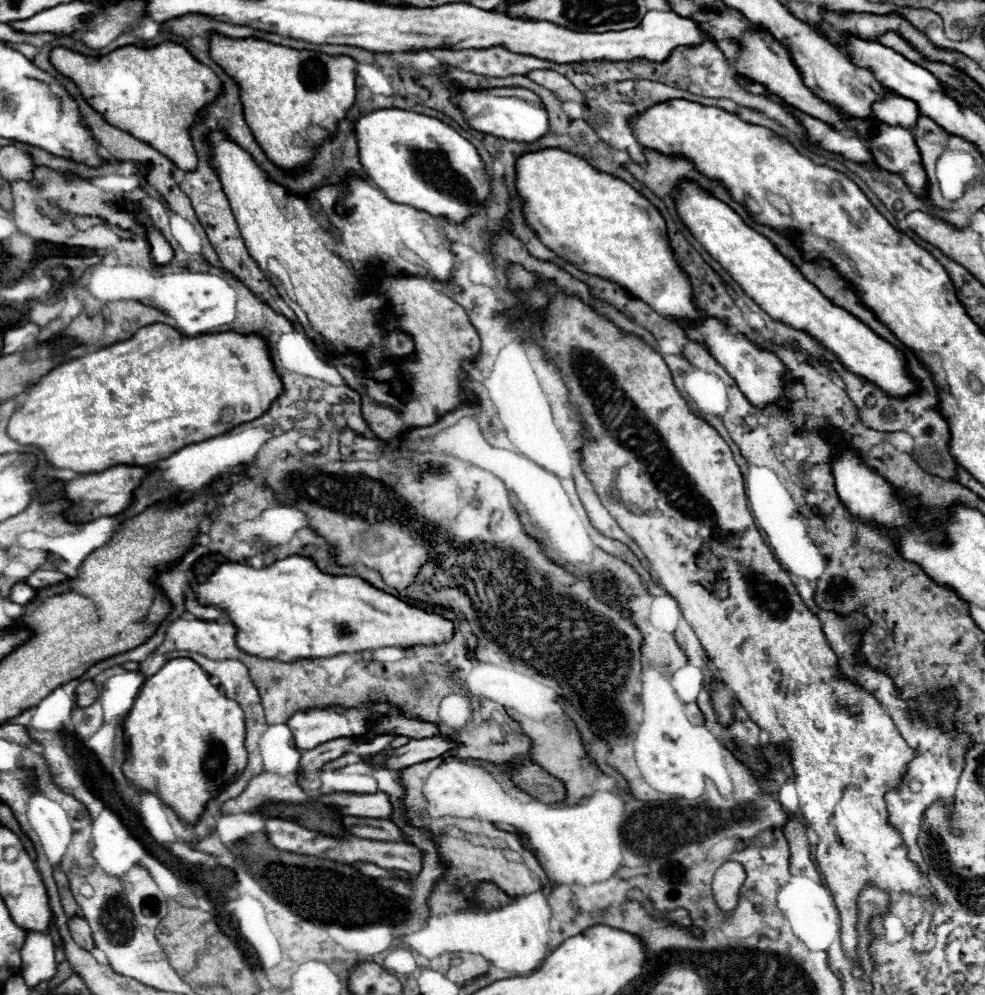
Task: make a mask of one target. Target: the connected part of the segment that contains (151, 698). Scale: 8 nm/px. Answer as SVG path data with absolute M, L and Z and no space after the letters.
M173 658L173 660L169 660L167 664L163 664L163 668L161 668L155 676L151 676L149 680L145 680L145 684L141 686L139 696L137 696L137 700L135 700L135 704L133 704L131 712L129 712L129 716L127 716L127 720L123 723L123 736L125 740L127 740L126 758L125 764L123 764L123 774L125 774L125 778L127 778L129 782L133 782L133 786L135 786L139 792L157 794L157 796L161 798L161 802L167 804L167 806L171 806L171 808L175 810L175 814L177 814L185 824L195 824L195 822L199 820L201 812L205 810L207 802L209 802L211 798L219 796L219 792L221 792L225 786L229 786L229 784L237 778L237 774L241 774L241 772L245 770L245 766L247 766L247 750L245 750L245 746L243 746L243 740L245 740L243 710L239 708L239 704L235 704L235 700L223 696L223 694L219 692L219 688L213 686L213 684L209 682L209 676L207 676L207 674L201 670L201 666L195 664L191 658Z

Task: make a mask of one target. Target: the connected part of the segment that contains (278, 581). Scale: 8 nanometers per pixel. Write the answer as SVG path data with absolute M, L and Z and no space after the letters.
M289 556L261 570L243 562L221 564L199 584L197 600L227 612L237 628L241 650L281 662L375 652L389 646L433 646L449 642L455 634L453 620L383 592L359 576L327 574L307 556Z

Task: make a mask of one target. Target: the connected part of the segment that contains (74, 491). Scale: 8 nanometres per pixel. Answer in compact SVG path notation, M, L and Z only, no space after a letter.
M113 466L113 468L107 468L103 472L97 472L97 474L87 474L87 476L81 476L77 480L71 480L67 482L65 486L65 494L69 496L69 500L73 500L75 504L81 504L85 500L89 500L91 504L91 516L93 518L99 518L99 516L115 516L123 510L127 510L133 500L135 500L135 490L141 486L141 482L145 480L145 476L149 474L149 468L143 468L143 466Z

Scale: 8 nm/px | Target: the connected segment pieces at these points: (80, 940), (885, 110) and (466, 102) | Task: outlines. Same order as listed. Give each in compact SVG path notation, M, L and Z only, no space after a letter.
M75 916L75 920L69 920L69 932L71 932L73 940L77 942L77 946L85 948L87 952L91 952L95 948L89 924L83 920L83 916Z
M893 90L877 96L873 102L873 112L879 120L891 126L903 126L907 130L915 130L917 120L921 116L921 110L915 100L905 98L901 94L895 94Z
M449 82L451 88L451 104L461 108L465 122L479 132L505 138L505 140L517 140L517 142L535 142L539 136L547 134L547 112L539 100L537 94L525 88L465 88L459 82Z

